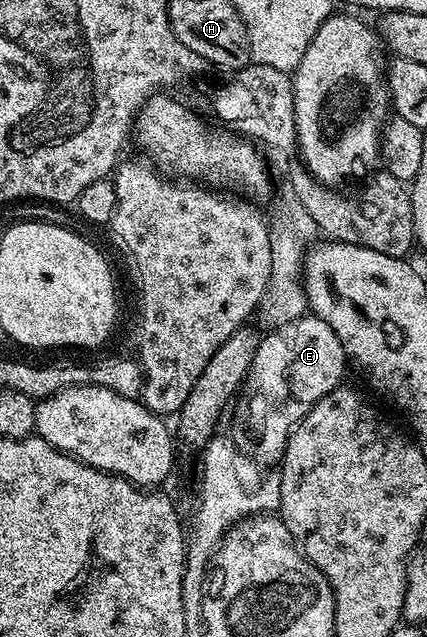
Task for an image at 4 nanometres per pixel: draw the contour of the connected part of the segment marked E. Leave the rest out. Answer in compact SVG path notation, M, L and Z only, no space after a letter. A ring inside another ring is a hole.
M307 313L296 321L288 321L288 325L267 330L258 340L256 357L250 366L249 376L244 384L245 390L250 390L246 399L246 427L254 434L250 443L250 455L262 467L281 464L282 455L286 452L286 443L290 440L290 433L298 426L298 422L332 389L336 389L342 382L342 374L346 371L348 356L342 347L340 337L332 333L332 325L324 321L319 315Z

